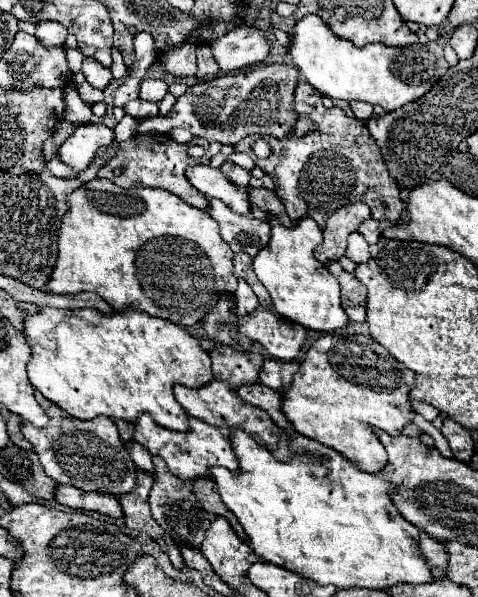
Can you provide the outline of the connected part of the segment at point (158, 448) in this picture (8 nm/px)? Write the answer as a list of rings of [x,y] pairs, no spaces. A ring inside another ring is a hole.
[[[141,414],[135,422],[135,434],[133,438],[143,444],[151,454],[161,456],[169,470],[179,476],[181,480],[195,480],[195,478],[209,478],[207,468],[209,466],[225,466],[229,470],[237,470],[237,458],[233,454],[233,448],[227,440],[227,434],[203,420],[197,420],[195,416],[189,416],[189,424],[191,430],[187,432],[177,432],[177,430],[167,430],[163,426],[159,426],[151,414]]]

